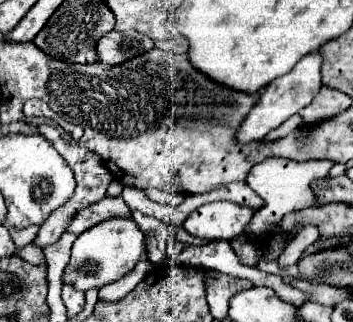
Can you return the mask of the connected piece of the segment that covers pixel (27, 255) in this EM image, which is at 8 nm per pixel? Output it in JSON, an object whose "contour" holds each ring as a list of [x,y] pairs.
{"contour":[[[32,243],[28,247],[24,247],[24,249],[16,249],[16,255],[20,255],[22,259],[26,259],[26,261],[30,261],[34,265],[46,265],[44,253],[36,245],[32,245]]]}

